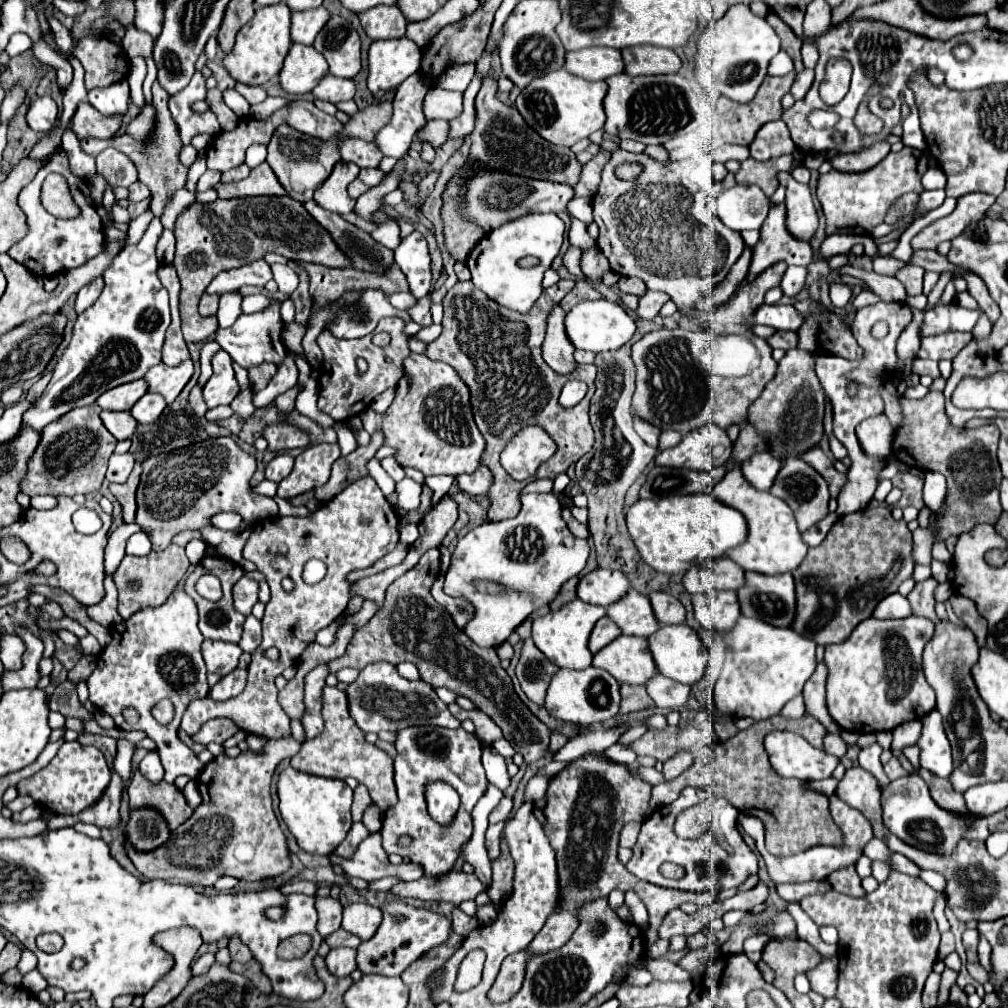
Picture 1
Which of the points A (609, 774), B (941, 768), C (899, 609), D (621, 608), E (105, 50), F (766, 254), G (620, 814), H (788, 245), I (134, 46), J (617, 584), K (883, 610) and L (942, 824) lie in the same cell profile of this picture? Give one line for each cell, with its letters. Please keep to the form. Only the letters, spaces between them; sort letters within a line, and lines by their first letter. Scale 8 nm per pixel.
A G
B
C K
D
E
F H
I
J
L

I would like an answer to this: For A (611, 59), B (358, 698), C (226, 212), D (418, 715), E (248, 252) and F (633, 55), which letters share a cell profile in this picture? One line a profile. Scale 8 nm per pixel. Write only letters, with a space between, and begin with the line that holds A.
A
B D
C E
F

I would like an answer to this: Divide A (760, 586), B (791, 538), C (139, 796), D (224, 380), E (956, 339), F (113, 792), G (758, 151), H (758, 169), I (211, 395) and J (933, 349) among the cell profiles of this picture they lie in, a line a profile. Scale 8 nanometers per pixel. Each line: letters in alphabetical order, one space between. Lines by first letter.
A
B
C
D I
E J
F
G
H

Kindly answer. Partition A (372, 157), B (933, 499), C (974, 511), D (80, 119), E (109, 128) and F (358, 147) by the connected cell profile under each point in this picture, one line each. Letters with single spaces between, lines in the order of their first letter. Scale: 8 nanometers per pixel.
A F
B
C
D E

